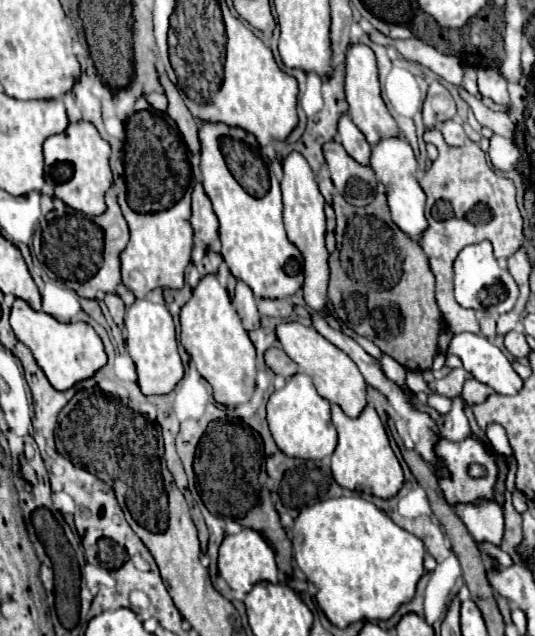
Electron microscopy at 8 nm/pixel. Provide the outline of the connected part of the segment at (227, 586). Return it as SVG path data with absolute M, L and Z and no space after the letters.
M242 529L238 535L226 535L219 548L218 576L213 581L215 589L234 605L241 616L248 591L260 581L278 583L278 569L270 545L254 529Z

